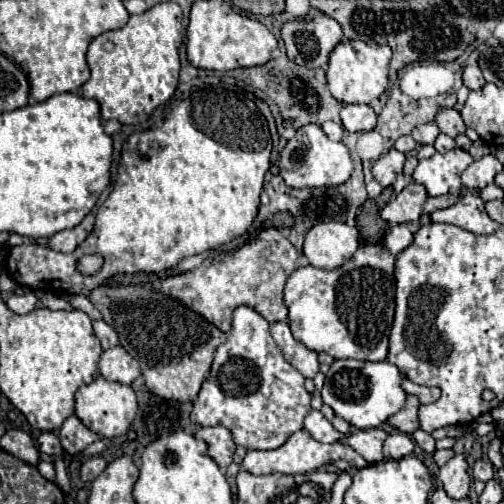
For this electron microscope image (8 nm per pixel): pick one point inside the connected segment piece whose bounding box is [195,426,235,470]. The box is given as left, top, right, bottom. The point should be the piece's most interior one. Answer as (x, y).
(221, 446)

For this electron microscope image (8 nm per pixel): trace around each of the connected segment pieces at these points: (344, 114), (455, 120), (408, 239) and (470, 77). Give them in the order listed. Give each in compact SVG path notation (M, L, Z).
M345 104L341 110L341 122L349 132L373 130L377 116L367 104Z
M441 108L439 114L435 116L435 124L439 126L439 130L451 138L459 136L465 132L465 124L461 114L455 108Z
M395 224L395 226L391 226L389 234L383 240L383 244L395 256L399 256L411 242L413 242L413 230L411 230L409 224Z
M465 66L463 68L463 84L469 90L479 90L485 84L485 78L483 78L479 66Z

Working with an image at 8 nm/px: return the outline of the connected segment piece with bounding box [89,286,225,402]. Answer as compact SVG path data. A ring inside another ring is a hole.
M101 286L89 294L89 300L103 314L103 320L117 330L119 344L139 360L145 384L153 394L177 402L189 402L199 394L201 382L209 374L213 352L225 342L225 334L215 324L149 286ZM185 358L187 364L171 370L171 362L183 362ZM173 372L179 372L179 382L171 376Z

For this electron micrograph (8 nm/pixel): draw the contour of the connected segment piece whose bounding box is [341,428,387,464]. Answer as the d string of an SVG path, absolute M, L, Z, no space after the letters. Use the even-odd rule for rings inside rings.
M369 428L369 430L359 430L353 436L345 436L341 442L349 444L353 450L357 450L369 464L381 462L383 460L383 442L387 438L387 432L381 428Z

